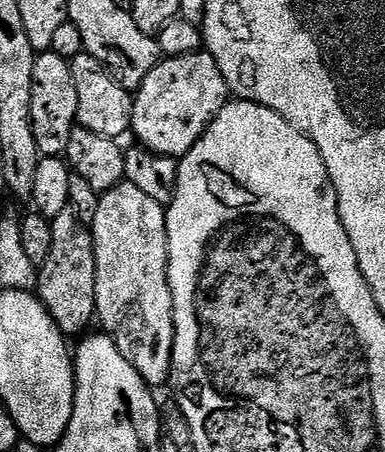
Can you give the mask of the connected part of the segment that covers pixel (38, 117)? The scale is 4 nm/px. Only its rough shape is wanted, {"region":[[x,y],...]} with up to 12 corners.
{"region":[[43,51],[32,69],[39,152],[61,156],[75,138],[70,64]]}

